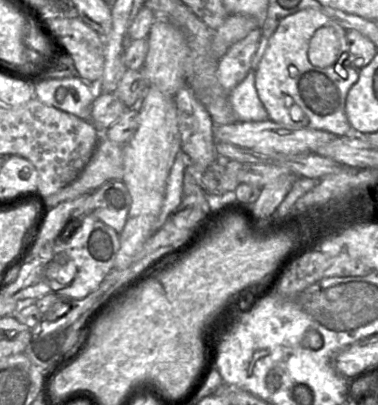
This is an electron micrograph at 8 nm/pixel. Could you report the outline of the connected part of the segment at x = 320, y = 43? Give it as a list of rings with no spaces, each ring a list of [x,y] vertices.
[[[321,27],[311,37],[308,59],[312,65],[327,68],[339,58],[339,40],[333,29]]]

